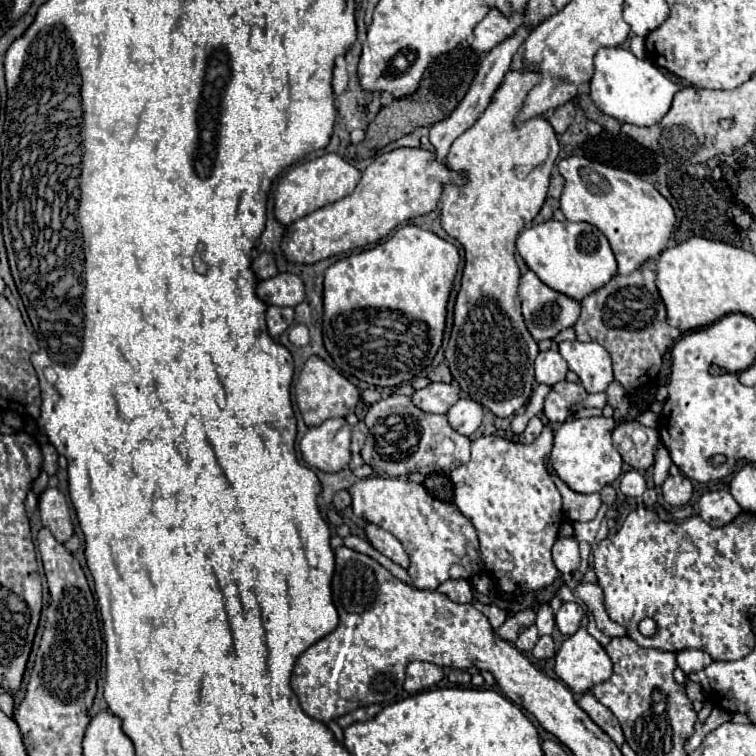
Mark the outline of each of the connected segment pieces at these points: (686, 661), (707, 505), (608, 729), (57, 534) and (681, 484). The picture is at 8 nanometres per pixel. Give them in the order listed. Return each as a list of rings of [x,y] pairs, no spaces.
[[[685,649],[685,651],[677,653],[677,665],[683,669],[685,675],[705,669],[711,661],[713,659],[705,651],[699,651],[699,649]]]
[[[709,491],[699,499],[699,515],[705,523],[713,527],[723,527],[731,523],[739,513],[741,507],[729,491]]]
[[[585,693],[581,699],[579,699],[579,707],[621,747],[625,743],[623,739],[623,731],[621,731],[621,725],[617,721],[617,717],[605,707],[601,705],[591,693]]]
[[[47,487],[39,495],[39,513],[41,513],[41,523],[53,533],[53,537],[59,543],[65,543],[73,535],[67,499],[61,491]]]
[[[669,475],[663,485],[663,499],[669,505],[687,505],[691,495],[693,495],[693,485],[685,475]]]

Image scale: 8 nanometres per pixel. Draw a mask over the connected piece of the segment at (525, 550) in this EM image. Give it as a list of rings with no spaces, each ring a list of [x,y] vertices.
[[[545,427],[531,445],[519,445],[497,435],[477,437],[471,443],[471,461],[450,473],[453,501],[477,527],[485,571],[503,595],[535,593],[559,575],[551,559],[551,547],[565,515],[559,491],[545,465],[551,445],[551,427]]]

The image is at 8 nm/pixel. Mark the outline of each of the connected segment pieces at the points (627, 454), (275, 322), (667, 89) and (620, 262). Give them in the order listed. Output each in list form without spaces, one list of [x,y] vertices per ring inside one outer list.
[[[627,421],[613,431],[613,441],[623,461],[633,469],[643,473],[653,465],[653,451],[659,445],[655,429],[649,429],[635,421]]]
[[[269,307],[267,309],[267,327],[271,337],[279,337],[293,323],[293,307]]]
[[[609,47],[609,49],[599,49],[599,53],[595,55],[591,99],[609,117],[615,117],[623,123],[633,123],[639,127],[655,125],[671,109],[671,101],[677,91],[679,91],[679,85],[673,79],[669,79],[651,61],[637,59],[629,49]]]
[[[567,157],[559,163],[559,173],[565,177],[565,187],[561,193],[561,211],[569,221],[587,221],[595,225],[611,243],[613,255],[617,259],[617,271],[619,275],[629,275],[635,269],[639,269],[647,259],[657,257],[665,247],[667,239],[671,237],[671,231],[675,227],[675,211],[671,203],[647,181],[637,179],[637,175],[607,167],[603,163],[589,161],[585,157]]]

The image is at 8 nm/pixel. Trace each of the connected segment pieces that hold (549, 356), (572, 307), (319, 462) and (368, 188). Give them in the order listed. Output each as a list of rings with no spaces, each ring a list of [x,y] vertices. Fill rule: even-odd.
[[[553,347],[549,351],[543,351],[535,359],[535,381],[545,385],[555,385],[565,379],[569,367],[567,361],[561,357],[561,353]]]
[[[527,271],[519,283],[523,317],[533,337],[555,337],[561,329],[573,327],[581,303],[547,287],[533,271]]]
[[[327,419],[317,427],[309,427],[301,439],[305,463],[321,471],[341,471],[351,459],[351,425],[343,419]]]
[[[399,147],[379,155],[365,171],[355,191],[337,203],[325,205],[295,221],[283,243],[283,253],[295,263],[317,263],[331,255],[363,249],[385,239],[397,225],[431,213],[445,185],[465,185],[467,173],[453,171],[439,161],[435,151],[419,147]]]

